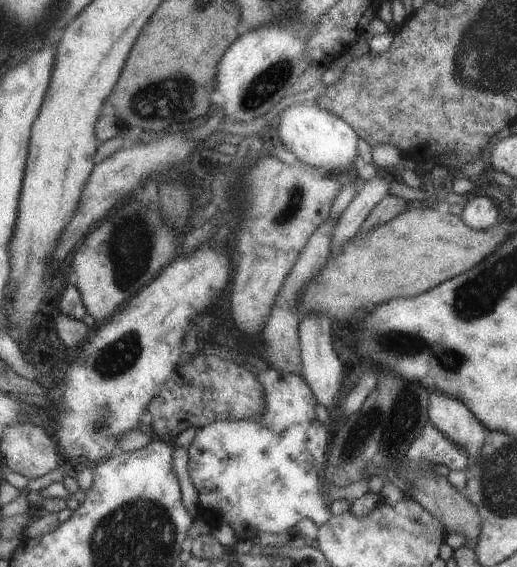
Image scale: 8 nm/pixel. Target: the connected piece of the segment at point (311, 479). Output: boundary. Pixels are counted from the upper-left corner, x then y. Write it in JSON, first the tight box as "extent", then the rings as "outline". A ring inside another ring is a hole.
{"extent":[187,368,330,540],"outline":[[[264,368],[260,372],[256,372],[254,378],[258,380],[260,388],[264,390],[264,412],[258,416],[258,418],[241,418],[240,420],[216,420],[201,426],[194,437],[190,446],[187,449],[187,470],[188,476],[191,479],[192,485],[196,488],[196,498],[198,498],[197,506],[201,515],[205,516],[207,520],[211,520],[211,526],[217,527],[221,524],[230,526],[233,530],[233,534],[237,540],[247,540],[252,537],[253,534],[258,532],[266,532],[266,534],[278,534],[284,532],[286,528],[294,526],[298,520],[302,518],[308,518],[320,526],[323,522],[326,522],[330,518],[330,511],[324,498],[320,495],[319,483],[318,483],[318,471],[321,470],[323,461],[325,458],[325,452],[327,450],[328,438],[330,432],[328,428],[314,417],[314,402],[316,399],[309,389],[309,386],[304,382],[304,379],[298,374],[288,374],[288,372],[282,372],[282,370],[274,370],[274,368]]]}

